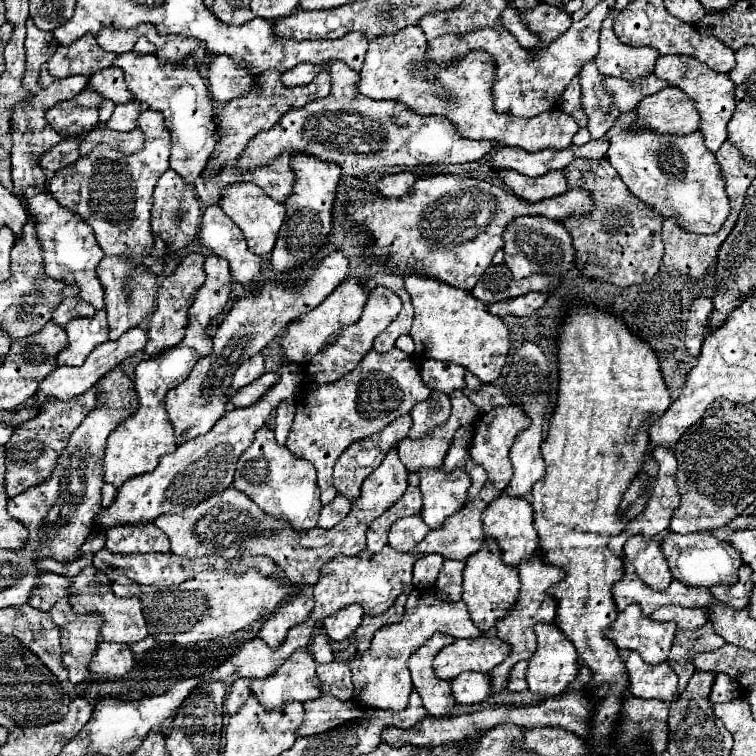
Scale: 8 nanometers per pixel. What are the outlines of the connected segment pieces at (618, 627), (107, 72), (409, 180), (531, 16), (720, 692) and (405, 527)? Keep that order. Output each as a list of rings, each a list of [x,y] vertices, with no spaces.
[[[632,603],[618,613],[606,635],[616,647],[638,651],[646,663],[654,665],[666,661],[674,641],[674,631],[676,623],[654,621],[644,615],[636,603]]]
[[[108,67],[102,69],[94,75],[94,89],[102,95],[112,99],[114,103],[126,103],[132,101],[132,95],[128,95],[128,89],[122,79],[122,69],[120,67]]]
[[[410,171],[396,173],[396,175],[386,175],[378,181],[378,191],[384,197],[404,197],[410,195],[410,189],[414,185],[416,177]]]
[[[540,3],[532,11],[522,11],[522,19],[528,25],[530,31],[540,35],[540,43],[536,47],[542,47],[546,41],[560,37],[572,23],[570,15],[566,15],[560,7],[552,7],[546,3]]]
[[[718,673],[716,679],[714,679],[714,687],[712,687],[712,693],[710,693],[710,701],[728,701],[728,699],[734,699],[736,695],[740,693],[740,685],[724,675],[724,673]]]
[[[410,515],[404,519],[398,519],[392,527],[390,527],[390,535],[388,535],[388,543],[396,549],[396,551],[412,551],[428,533],[430,529],[426,527],[426,523],[420,519],[420,515]]]

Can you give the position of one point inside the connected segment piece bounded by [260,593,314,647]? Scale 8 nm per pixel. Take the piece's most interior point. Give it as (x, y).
(297, 611)

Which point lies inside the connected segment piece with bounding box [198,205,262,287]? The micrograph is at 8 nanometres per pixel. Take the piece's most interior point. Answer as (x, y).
(219, 234)

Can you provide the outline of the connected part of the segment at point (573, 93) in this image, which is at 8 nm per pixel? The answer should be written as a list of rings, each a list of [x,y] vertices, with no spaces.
[[[578,77],[570,81],[570,85],[568,85],[566,91],[562,93],[558,105],[560,105],[562,111],[566,111],[568,115],[572,115],[572,117],[578,121],[580,127],[586,127],[588,119],[584,117],[584,111],[582,111],[582,107],[580,107],[580,85],[578,85]]]

